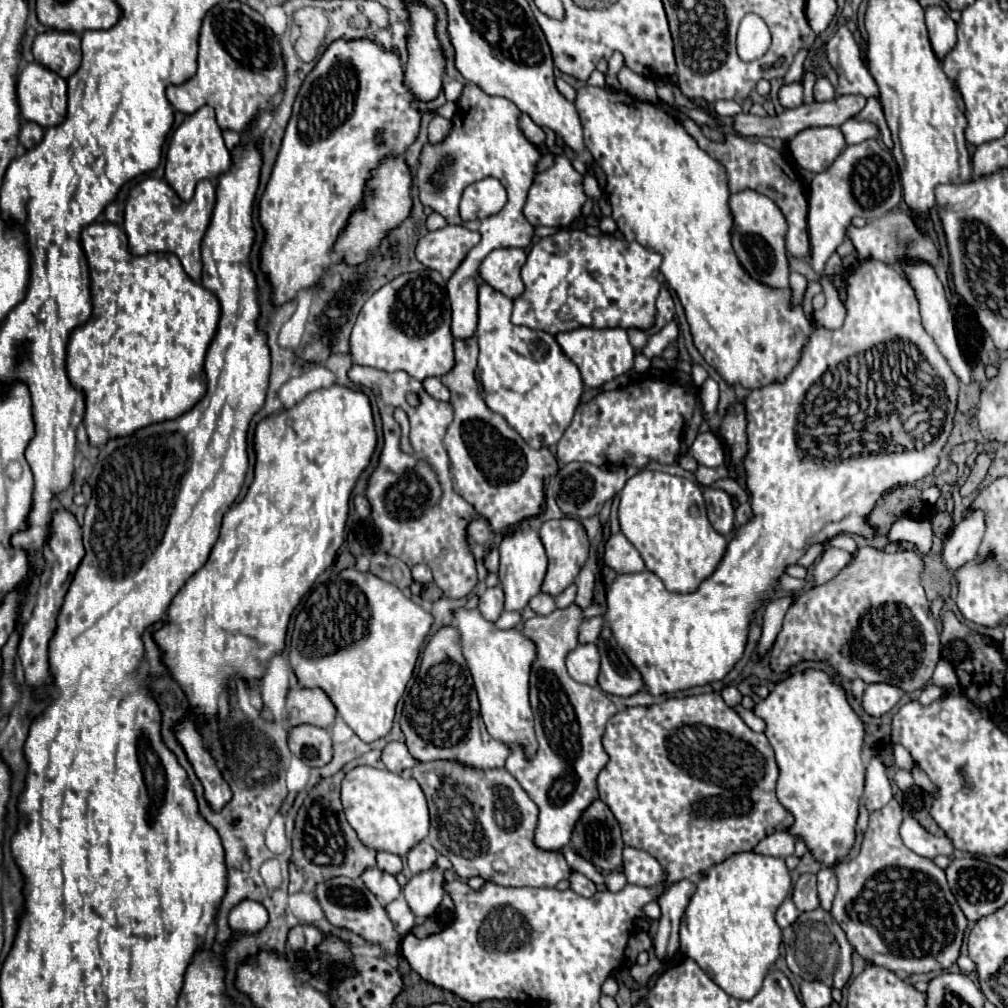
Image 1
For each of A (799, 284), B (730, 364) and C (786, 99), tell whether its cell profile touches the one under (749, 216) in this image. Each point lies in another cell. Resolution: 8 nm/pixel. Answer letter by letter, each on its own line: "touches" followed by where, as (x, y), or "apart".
A: touches (788, 278)
B: touches (737, 254)
C: apart

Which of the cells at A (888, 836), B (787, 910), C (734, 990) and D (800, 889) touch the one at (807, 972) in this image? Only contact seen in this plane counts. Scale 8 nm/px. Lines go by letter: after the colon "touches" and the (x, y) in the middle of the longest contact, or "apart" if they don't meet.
A: touches (841, 929)
B: touches (792, 923)
C: touches (782, 940)
D: touches (810, 910)

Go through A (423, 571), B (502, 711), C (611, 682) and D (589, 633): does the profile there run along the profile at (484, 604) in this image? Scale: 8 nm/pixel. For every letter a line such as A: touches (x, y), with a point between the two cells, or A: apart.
A: apart
B: touches (483, 616)
C: apart
D: apart

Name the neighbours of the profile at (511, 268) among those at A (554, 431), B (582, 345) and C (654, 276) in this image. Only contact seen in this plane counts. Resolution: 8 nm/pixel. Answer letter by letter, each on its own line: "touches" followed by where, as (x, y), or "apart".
A: touches (497, 290)
B: apart
C: touches (521, 278)

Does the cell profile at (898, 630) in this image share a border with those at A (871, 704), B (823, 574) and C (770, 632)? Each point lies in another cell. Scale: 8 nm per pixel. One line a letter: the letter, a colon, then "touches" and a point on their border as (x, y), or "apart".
A: touches (887, 683)
B: touches (833, 576)
C: touches (781, 626)

